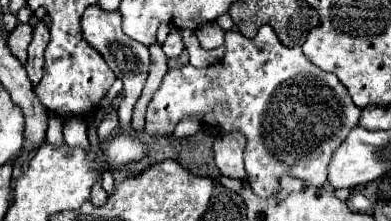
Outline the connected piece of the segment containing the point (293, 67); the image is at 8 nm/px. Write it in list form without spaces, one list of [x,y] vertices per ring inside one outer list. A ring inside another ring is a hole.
[[[263,25],[263,27],[259,29],[259,33],[257,33],[253,39],[243,37],[239,31],[227,31],[227,33],[225,33],[225,55],[223,55],[223,59],[221,59],[219,63],[215,63],[215,65],[211,65],[211,67],[197,69],[197,67],[193,67],[193,65],[187,65],[187,67],[183,67],[183,69],[169,69],[169,73],[165,75],[161,87],[155,91],[155,95],[153,95],[153,99],[151,99],[149,107],[147,107],[145,133],[151,135],[151,137],[167,137],[167,139],[169,139],[169,137],[173,135],[173,131],[175,131],[175,127],[177,127],[177,123],[179,123],[181,119],[193,117],[193,119],[197,119],[197,121],[201,121],[201,123],[205,123],[205,125],[215,127],[219,133],[241,133],[241,135],[245,135],[245,139],[247,139],[247,145],[245,145],[245,169],[247,169],[247,177],[249,177],[249,187],[251,187],[251,191],[253,191],[255,195],[267,199],[267,197],[271,197],[271,195],[275,195],[275,191],[279,191],[279,179],[281,179],[283,175],[291,175],[291,177],[303,179],[305,183],[311,183],[311,185],[315,185],[315,187],[321,187],[321,185],[327,181],[327,167],[329,167],[329,163],[331,163],[331,155],[335,153],[335,149],[339,149],[339,143],[343,143],[343,139],[347,139],[349,131],[351,131],[353,127],[359,125],[359,115],[361,115],[361,109],[353,103],[353,99],[351,99],[347,87],[345,87],[333,73],[327,73],[327,71],[315,67],[315,65],[303,55],[301,47],[295,47],[295,49],[285,47],[285,45],[279,41],[279,37],[277,37],[277,33],[273,31],[273,27],[271,27],[271,25]],[[289,119],[291,119],[291,121],[295,119],[293,127],[291,127],[291,125],[285,125]]]

